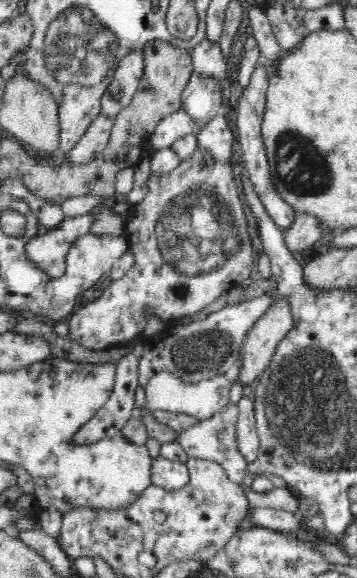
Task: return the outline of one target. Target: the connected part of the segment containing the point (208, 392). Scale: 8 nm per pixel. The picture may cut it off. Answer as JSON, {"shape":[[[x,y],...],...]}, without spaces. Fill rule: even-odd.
{"shape":[[[170,372],[154,374],[143,387],[148,412],[165,412],[192,418],[200,424],[212,420],[230,403],[231,378],[228,375],[216,376],[198,383],[186,383],[179,375]]]}

